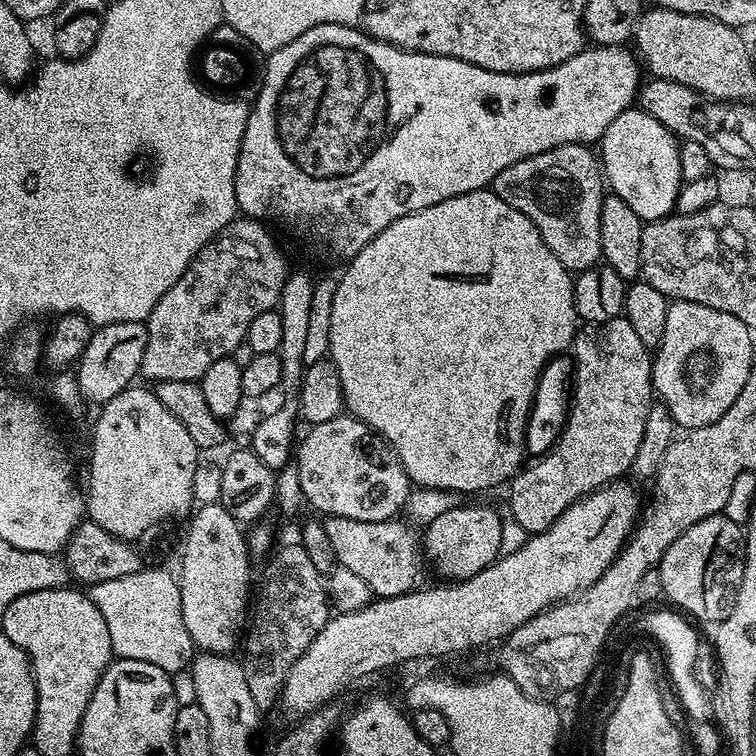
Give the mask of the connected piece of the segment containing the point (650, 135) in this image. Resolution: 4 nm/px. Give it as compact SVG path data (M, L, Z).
M639 106L627 108L606 130L606 134L598 141L598 159L602 165L602 175L610 189L611 195L622 198L634 214L645 222L655 222L676 212L676 199L680 193L680 171L678 170L678 138L658 118L650 118Z

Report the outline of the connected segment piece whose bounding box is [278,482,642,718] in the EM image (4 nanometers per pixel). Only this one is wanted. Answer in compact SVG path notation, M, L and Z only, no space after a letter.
M613 482L605 484L603 488L592 492L588 496L584 496L578 502L574 502L569 508L551 524L544 532L538 532L529 535L527 542L524 543L518 550L501 555L495 564L491 564L489 568L483 568L478 574L474 574L468 580L459 582L448 582L443 586L445 588L424 588L413 590L402 594L401 596L386 596L376 598L369 602L362 610L354 610L353 612L342 612L333 615L326 622L326 626L322 626L322 630L314 638L314 642L310 642L310 646L302 654L302 658L298 658L298 662L294 662L294 666L288 671L288 676L284 680L284 689L280 691L279 707L284 707L284 712L291 718L299 718L307 716L310 712L316 712L325 704L331 704L337 698L339 692L344 692L348 688L348 684L352 684L355 680L360 680L363 676L368 676L371 672L380 672L383 668L392 668L395 664L400 664L403 660L428 660L431 656L452 656L455 652L468 652L471 648L480 648L483 644L495 645L497 642L503 641L505 636L509 636L514 630L518 630L518 626L522 626L526 622L530 622L530 618L534 618L540 612L546 611L553 604L558 604L562 600L567 600L568 597L581 592L583 588L588 588L598 578L602 578L602 574L613 562L616 561L616 556L620 553L621 548L628 543L629 536L632 535L640 518L642 511L642 499L625 482Z

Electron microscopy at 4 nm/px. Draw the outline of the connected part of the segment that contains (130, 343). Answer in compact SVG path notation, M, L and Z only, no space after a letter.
M143 322L101 324L93 331L86 350L78 361L78 383L83 395L95 406L103 406L110 398L133 387L134 378L141 375L140 366L147 346L147 325Z

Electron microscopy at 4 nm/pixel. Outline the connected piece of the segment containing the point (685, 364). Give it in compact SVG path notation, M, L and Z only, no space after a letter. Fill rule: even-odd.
M674 300L669 303L666 330L652 357L652 390L681 429L710 426L718 422L718 418L722 418L730 406L734 406L734 398L742 394L742 386L746 386L746 378L750 378L750 366L754 363L752 336L749 328L738 322L734 314L726 314L698 302Z

